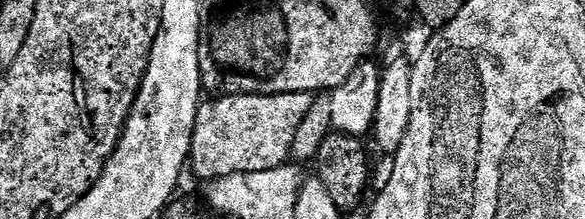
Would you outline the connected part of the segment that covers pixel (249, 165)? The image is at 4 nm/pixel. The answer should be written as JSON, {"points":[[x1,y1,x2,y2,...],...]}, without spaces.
{"points":[[312,93,304,94,231,94,216,99,217,103,202,101,197,110,197,123,193,129,193,147,189,153,191,170,204,180,229,177,235,173,259,173,267,169,277,169,290,161,291,144,295,132,303,124,303,118,313,107,315,98]]}

